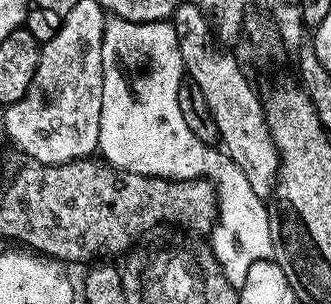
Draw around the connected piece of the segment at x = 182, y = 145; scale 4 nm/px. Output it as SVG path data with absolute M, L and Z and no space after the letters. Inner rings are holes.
M111 16L104 27L102 46L100 47L100 59L102 60L102 102L100 103L100 135L98 136L97 152L100 154L101 160L112 167L123 169L136 175L167 177L170 181L196 181L205 179L211 185L215 186L218 195L218 215L213 229L208 234L208 244L224 271L224 279L228 279L228 283L232 283L236 287L242 286L244 283L244 275L248 275L248 267L252 267L252 263L269 261L273 258L274 248L272 247L272 231L270 230L270 210L267 202L263 198L258 197L256 191L252 191L252 186L248 184L248 179L244 179L244 171L240 171L240 167L236 167L236 163L232 163L232 159L226 156L221 148L215 147L214 145L205 145L203 141L196 139L196 135L192 135L192 131L186 129L184 111L180 111L180 99L178 98L180 87L184 84L184 70L182 67L180 47L178 46L178 36L176 35L173 24L169 20L136 21L136 27L132 27L132 21L125 21L122 17ZM116 29L138 29L138 31L136 31L136 37L118 37L118 41L124 41L128 45L110 45L110 35Z

